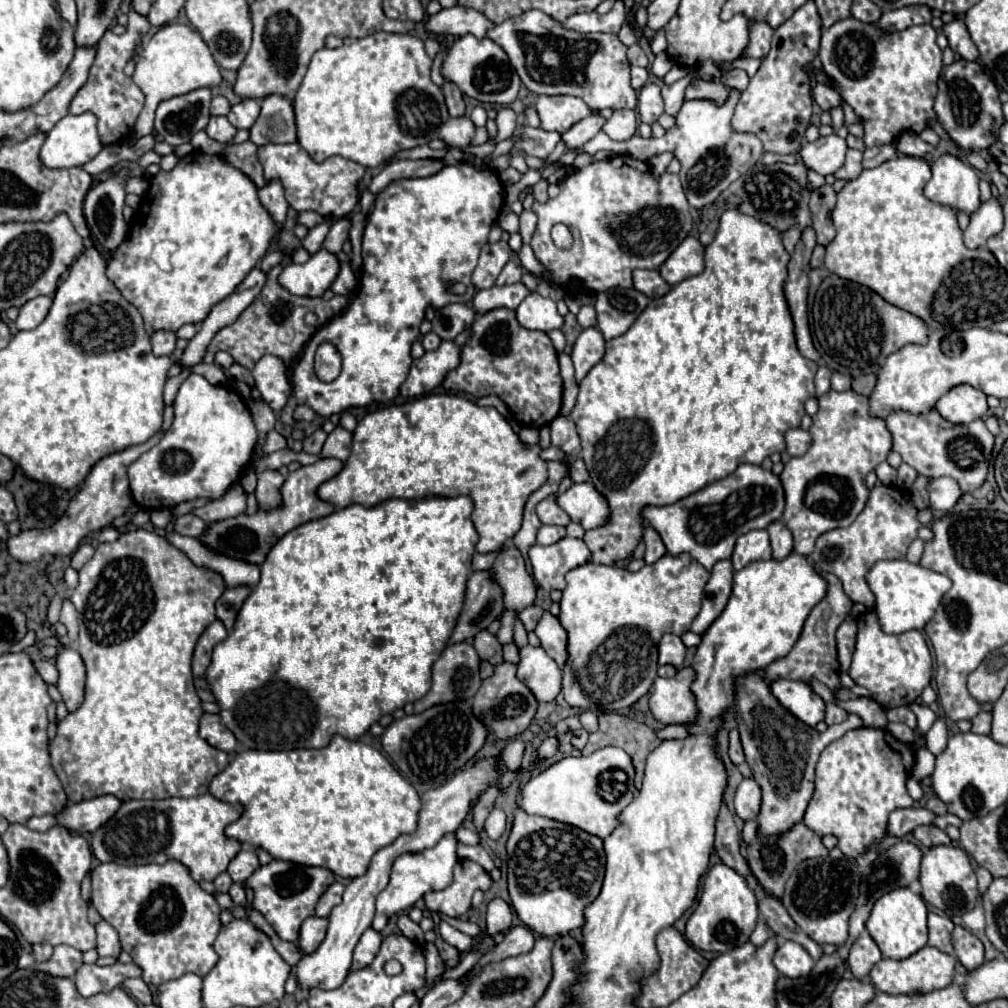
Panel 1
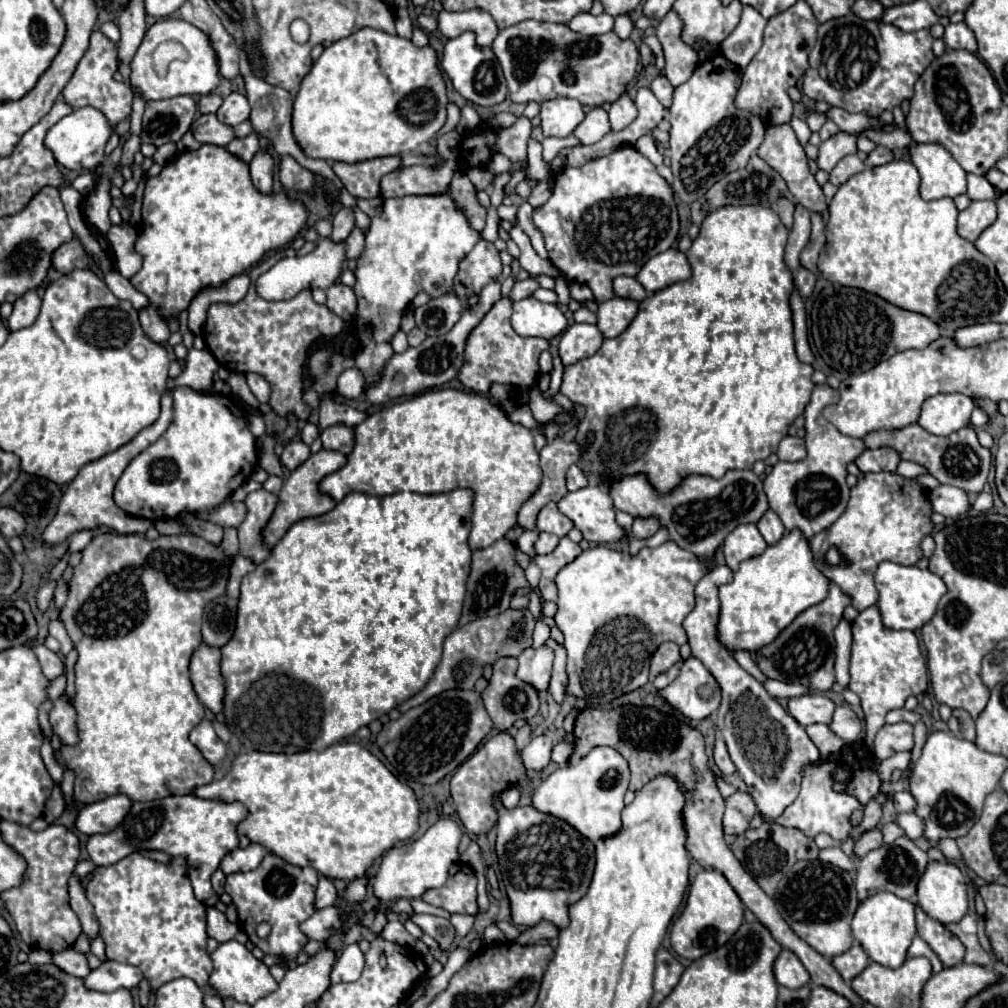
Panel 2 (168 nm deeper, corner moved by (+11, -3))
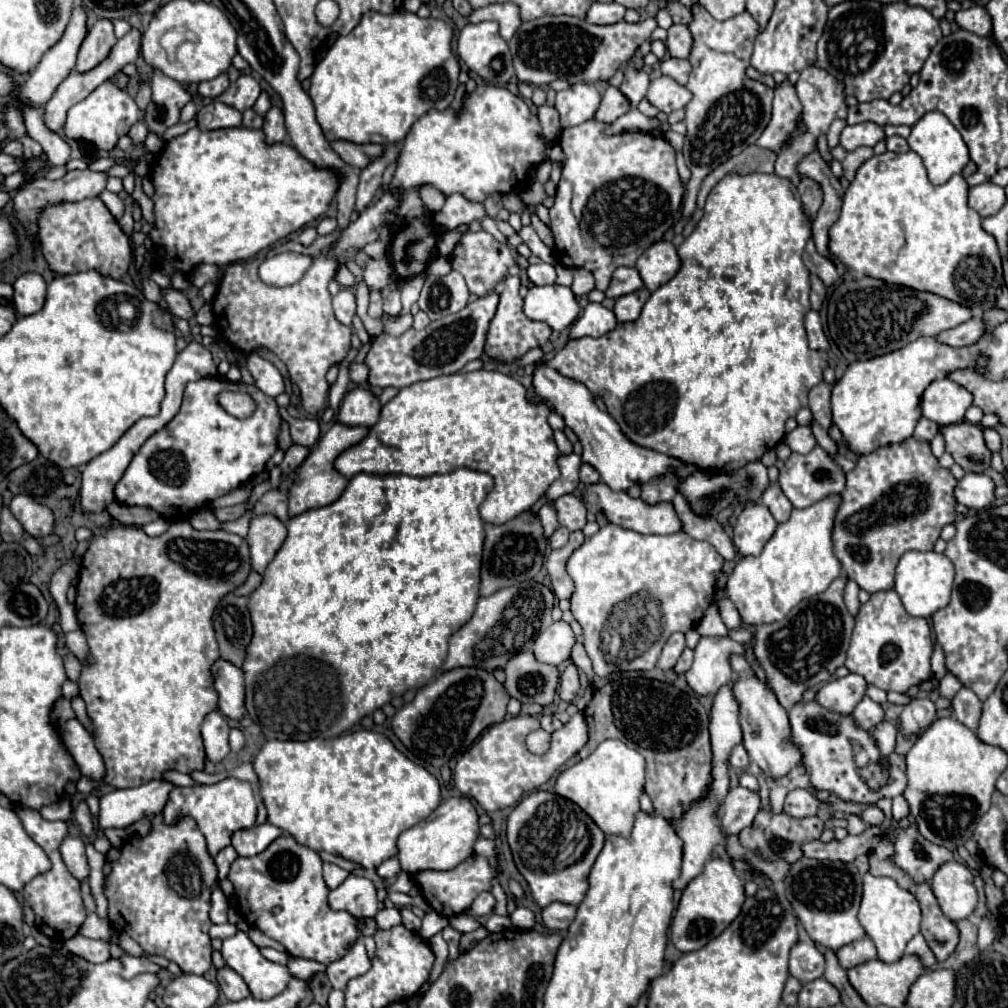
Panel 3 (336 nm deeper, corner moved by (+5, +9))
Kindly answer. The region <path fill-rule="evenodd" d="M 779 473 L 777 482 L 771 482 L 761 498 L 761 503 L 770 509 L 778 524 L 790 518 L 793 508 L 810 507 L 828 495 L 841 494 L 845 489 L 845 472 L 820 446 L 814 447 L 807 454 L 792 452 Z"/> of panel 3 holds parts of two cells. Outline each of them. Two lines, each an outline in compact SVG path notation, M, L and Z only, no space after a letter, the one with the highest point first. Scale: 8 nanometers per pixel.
M820 446L814 447L807 454L792 452L779 473L778 486L781 487L786 498L790 499L793 508L810 507L828 495L841 494L845 489L845 472Z
M771 482L771 485L766 487L764 494L762 494L761 503L770 509L778 524L784 523L790 518L793 509L792 503L790 503L790 499L786 498L777 482Z

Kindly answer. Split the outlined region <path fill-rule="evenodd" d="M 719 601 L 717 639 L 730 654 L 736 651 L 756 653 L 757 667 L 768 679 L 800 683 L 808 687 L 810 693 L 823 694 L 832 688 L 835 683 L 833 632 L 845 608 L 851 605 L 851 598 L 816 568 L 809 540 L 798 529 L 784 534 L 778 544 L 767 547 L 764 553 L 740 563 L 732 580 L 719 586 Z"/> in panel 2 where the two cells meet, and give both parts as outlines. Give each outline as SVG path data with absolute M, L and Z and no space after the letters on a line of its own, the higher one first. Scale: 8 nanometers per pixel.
M798 529L787 532L778 544L771 545L764 553L740 563L738 571L733 572L732 580L719 586L720 614L717 639L730 654L736 651L757 654L760 648L775 641L798 614L825 599L830 583L815 566L809 540L806 540Z
M831 582L828 596L825 599L798 614L775 641L757 651L757 667L768 679L800 683L808 687L809 692L813 694L823 694L829 691L835 683L833 632L843 618L848 605L851 605L849 595L844 594L836 583Z

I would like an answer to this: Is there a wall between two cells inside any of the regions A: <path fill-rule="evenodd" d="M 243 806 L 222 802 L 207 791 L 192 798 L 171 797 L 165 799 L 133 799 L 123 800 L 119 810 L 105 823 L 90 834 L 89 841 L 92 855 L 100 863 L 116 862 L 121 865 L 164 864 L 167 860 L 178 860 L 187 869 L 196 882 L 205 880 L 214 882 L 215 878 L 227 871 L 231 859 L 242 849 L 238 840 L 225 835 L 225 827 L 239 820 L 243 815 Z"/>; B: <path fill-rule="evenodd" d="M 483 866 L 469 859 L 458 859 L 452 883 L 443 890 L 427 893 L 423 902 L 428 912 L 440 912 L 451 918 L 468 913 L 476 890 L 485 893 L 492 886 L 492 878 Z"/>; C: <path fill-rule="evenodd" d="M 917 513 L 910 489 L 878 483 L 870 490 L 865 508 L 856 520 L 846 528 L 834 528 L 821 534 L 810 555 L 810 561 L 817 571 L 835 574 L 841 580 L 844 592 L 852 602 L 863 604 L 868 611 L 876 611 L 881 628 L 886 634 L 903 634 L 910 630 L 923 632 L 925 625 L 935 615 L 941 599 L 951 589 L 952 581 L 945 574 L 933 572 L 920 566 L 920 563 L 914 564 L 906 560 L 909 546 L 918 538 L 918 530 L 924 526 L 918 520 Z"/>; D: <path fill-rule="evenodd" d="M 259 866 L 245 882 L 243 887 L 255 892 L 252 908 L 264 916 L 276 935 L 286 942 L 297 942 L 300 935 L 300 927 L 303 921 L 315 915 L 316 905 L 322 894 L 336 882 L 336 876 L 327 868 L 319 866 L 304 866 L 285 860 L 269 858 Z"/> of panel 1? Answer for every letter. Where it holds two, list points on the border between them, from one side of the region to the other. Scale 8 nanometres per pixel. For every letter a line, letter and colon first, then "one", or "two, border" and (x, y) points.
A: one
B: one
C: two, border (905, 559), (880, 559), (867, 572), (865, 578), (874, 595), (875, 609)
D: one

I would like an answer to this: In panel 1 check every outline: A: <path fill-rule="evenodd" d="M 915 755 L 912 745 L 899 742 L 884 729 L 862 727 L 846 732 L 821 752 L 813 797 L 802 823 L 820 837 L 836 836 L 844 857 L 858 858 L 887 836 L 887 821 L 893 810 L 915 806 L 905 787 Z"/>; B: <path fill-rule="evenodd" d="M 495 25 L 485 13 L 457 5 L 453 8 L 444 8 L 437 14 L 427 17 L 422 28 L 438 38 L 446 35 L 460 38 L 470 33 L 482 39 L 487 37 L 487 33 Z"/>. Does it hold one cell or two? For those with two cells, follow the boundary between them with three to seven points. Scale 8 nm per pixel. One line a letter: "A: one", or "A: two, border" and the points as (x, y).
A: one
B: one

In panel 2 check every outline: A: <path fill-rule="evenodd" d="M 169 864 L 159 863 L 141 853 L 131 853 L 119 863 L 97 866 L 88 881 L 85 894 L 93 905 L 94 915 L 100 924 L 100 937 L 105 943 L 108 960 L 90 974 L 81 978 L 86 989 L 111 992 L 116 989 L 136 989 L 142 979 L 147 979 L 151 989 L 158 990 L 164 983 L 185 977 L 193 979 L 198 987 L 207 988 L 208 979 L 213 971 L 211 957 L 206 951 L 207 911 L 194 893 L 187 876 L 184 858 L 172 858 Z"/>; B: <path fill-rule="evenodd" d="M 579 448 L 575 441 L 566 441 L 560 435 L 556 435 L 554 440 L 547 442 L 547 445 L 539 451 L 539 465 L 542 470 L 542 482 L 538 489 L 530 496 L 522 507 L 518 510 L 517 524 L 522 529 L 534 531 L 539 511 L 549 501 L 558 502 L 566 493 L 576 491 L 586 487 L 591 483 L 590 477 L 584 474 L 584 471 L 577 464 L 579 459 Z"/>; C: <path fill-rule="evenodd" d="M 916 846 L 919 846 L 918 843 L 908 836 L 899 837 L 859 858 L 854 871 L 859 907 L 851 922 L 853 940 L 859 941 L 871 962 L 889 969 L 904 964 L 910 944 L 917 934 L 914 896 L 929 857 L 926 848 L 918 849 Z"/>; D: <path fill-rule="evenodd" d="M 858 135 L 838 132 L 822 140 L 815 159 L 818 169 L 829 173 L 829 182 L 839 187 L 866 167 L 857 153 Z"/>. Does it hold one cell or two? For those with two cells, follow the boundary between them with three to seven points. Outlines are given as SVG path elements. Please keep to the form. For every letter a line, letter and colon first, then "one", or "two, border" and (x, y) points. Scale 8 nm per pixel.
A: two, border (108, 960), (132, 964), (139, 970), (143, 978)
B: two, border (576, 464), (573, 464), (565, 474), (565, 485), (568, 491)
C: two, border (913, 899), (903, 898), (888, 891), (881, 891), (871, 894), (859, 903)
D: two, border (855, 154), (846, 154), (831, 169), (830, 173)

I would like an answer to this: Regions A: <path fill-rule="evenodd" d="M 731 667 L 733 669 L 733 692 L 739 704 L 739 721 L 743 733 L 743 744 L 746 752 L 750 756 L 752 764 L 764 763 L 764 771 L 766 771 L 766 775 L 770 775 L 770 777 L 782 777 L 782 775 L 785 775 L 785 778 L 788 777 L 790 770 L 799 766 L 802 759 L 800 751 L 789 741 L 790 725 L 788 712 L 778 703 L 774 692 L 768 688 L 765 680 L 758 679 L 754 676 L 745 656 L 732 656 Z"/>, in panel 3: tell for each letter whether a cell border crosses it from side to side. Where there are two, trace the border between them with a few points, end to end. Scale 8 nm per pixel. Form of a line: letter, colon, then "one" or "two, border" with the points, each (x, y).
A: one

